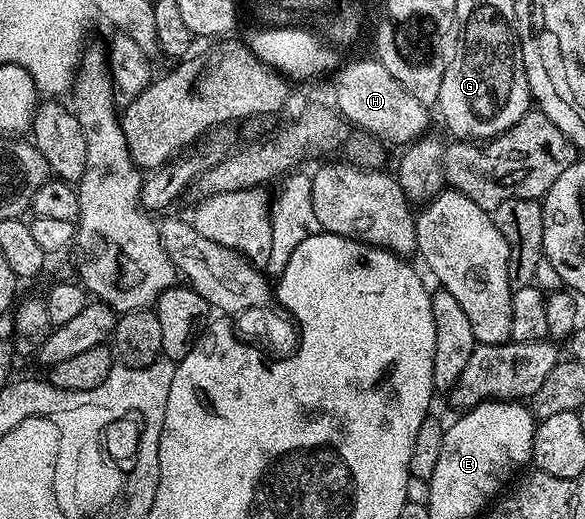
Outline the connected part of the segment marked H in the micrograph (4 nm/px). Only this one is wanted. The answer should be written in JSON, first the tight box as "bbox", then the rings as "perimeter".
{"bbox":[333,58,430,145],"perimeter":[[[376,58],[346,62],[336,72],[335,78],[337,80],[333,83],[333,95],[337,98],[336,110],[354,128],[362,127],[365,130],[362,132],[370,136],[380,140],[390,139],[393,143],[401,143],[400,145],[408,145],[430,130],[430,108],[411,97],[411,93],[407,93],[407,89],[403,89],[403,85],[399,85],[399,81],[395,81],[395,77],[391,77],[391,73],[387,73],[385,66],[378,63]]]}

